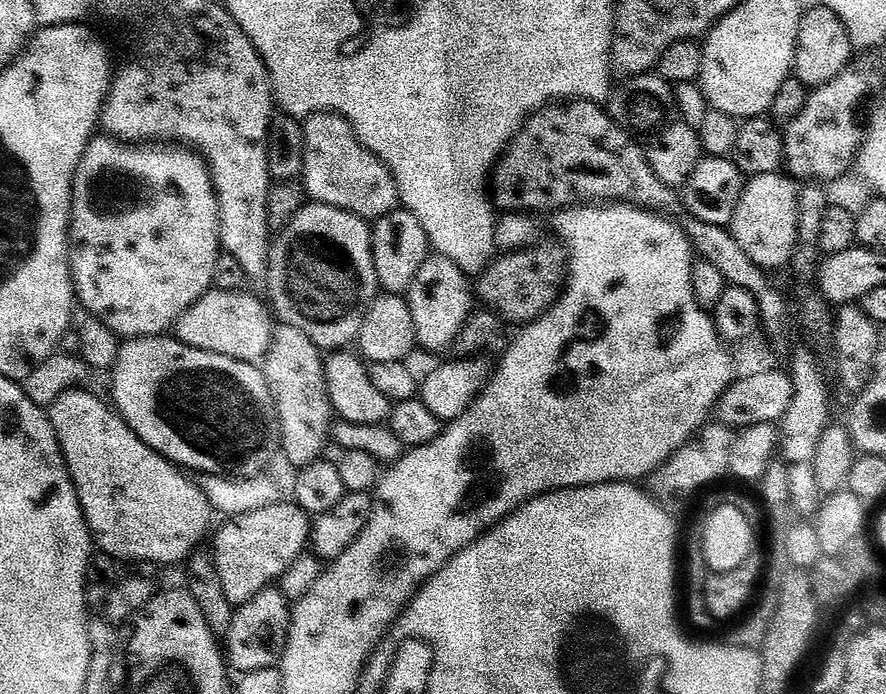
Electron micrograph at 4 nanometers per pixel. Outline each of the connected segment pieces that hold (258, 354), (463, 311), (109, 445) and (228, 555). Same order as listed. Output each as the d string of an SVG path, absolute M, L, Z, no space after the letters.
M213 287L205 296L198 298L196 303L196 308L204 311L204 316L208 319L208 329L204 336L185 335L183 342L191 348L222 354L226 358L234 358L247 364L263 361L272 345L274 331L273 313L265 301L264 304L248 292L231 292L228 288Z
M439 254L429 255L422 270L418 270L414 282L408 288L406 299L410 306L410 318L414 318L416 343L421 349L445 353L451 349L458 330L462 330L468 313L474 308L474 292L468 280L469 277L459 266Z
M71 390L57 397L50 408L50 419L68 463L68 472L76 484L76 493L95 547L100 550L112 548L108 550L116 562L128 556L124 543L132 544L132 556L140 564L187 561L197 551L199 540L208 532L208 523L214 519L206 494L195 479L187 480L184 477L187 475L177 465L138 439L123 416L109 405L108 409L94 393L84 391L88 390Z
M220 524L215 529L216 532L216 552L214 551L214 561L217 576L222 584L226 599L233 606L239 606L250 602L265 588L275 585L276 579L303 554L304 548L309 547L312 526L307 528L226 528Z

